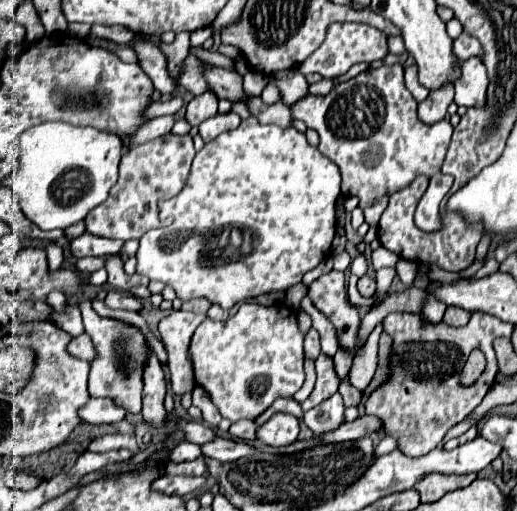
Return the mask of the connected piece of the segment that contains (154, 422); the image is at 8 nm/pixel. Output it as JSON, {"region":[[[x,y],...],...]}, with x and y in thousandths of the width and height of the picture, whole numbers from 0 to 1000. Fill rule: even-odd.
{"region":[[[296,693],[284,701],[284,716],[277,720],[277,822],[296,838],[315,834],[323,818],[323,806],[315,798],[319,759],[319,728]]]}

